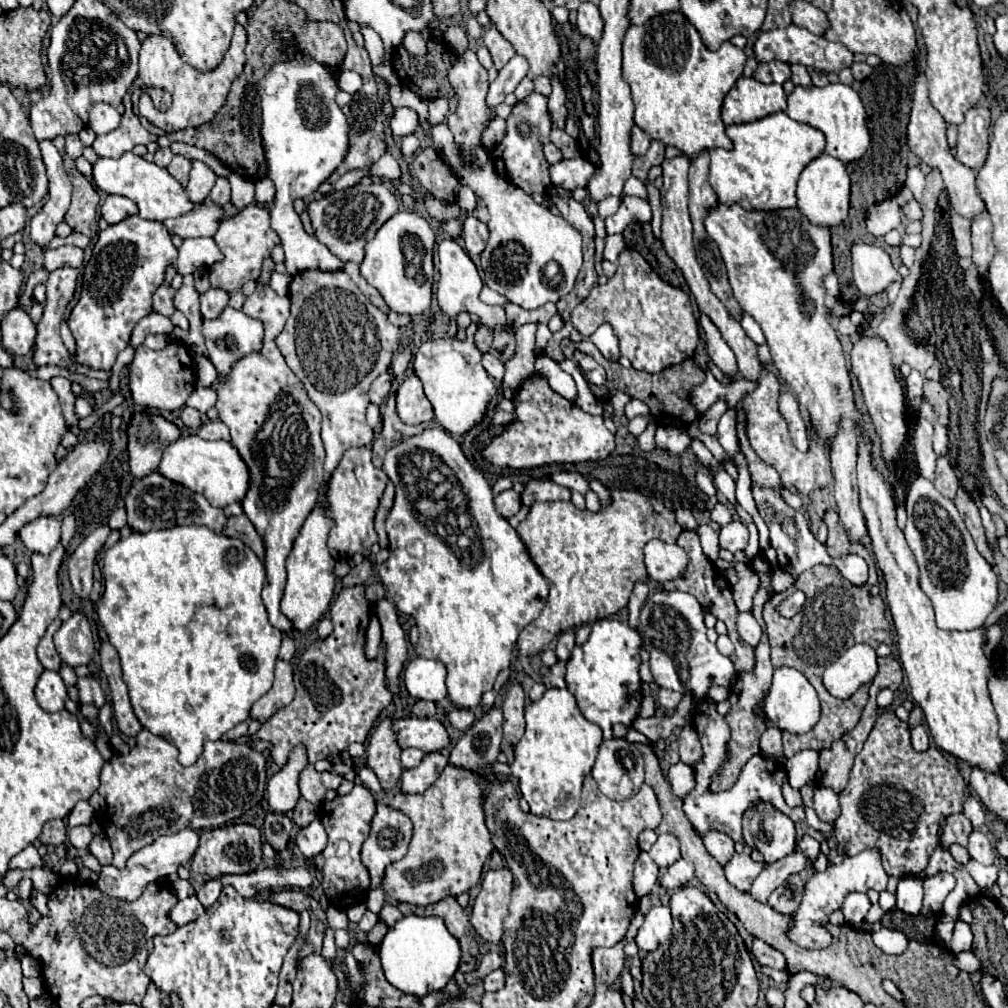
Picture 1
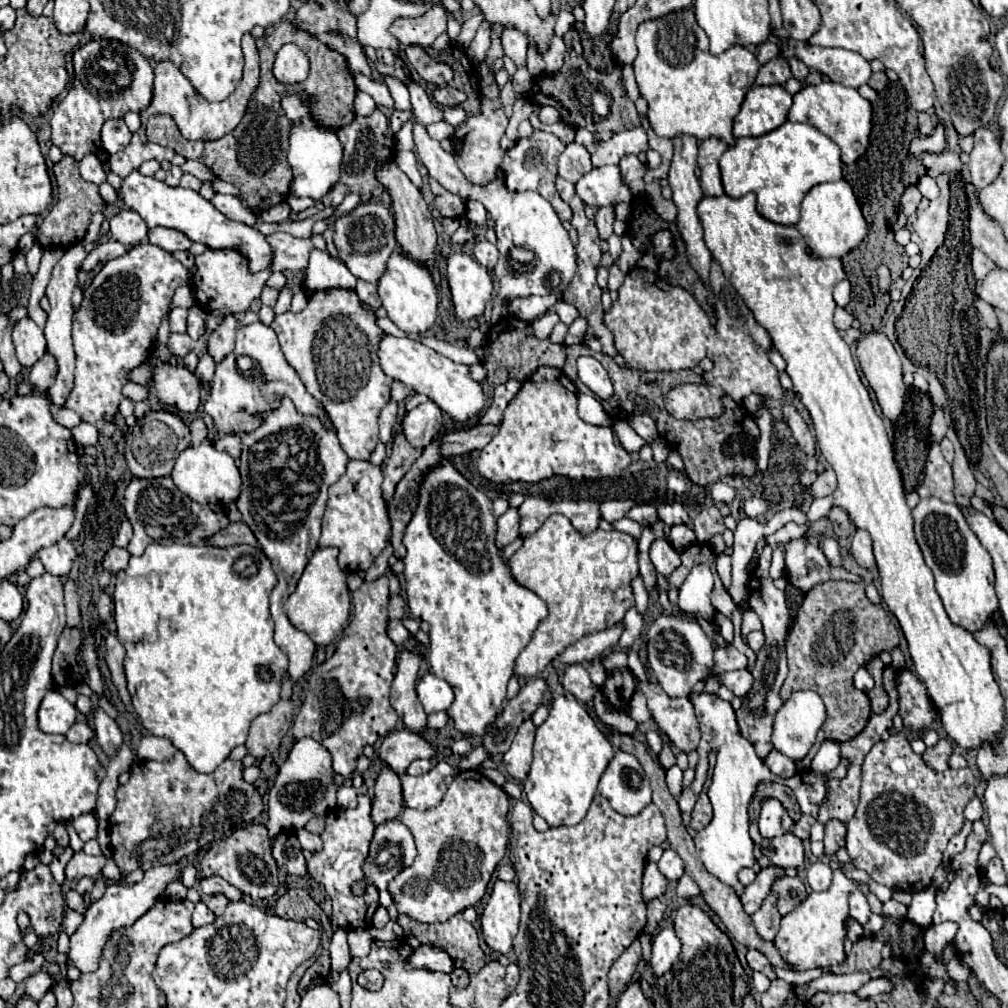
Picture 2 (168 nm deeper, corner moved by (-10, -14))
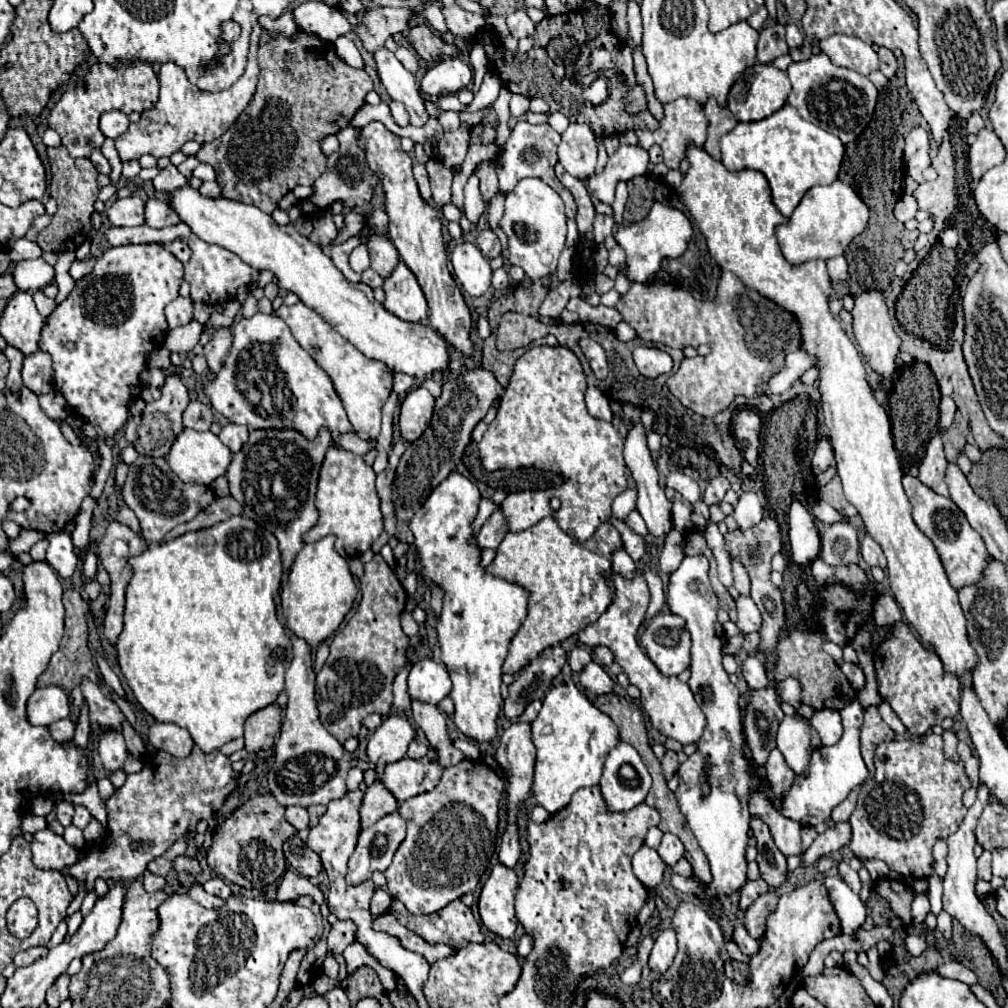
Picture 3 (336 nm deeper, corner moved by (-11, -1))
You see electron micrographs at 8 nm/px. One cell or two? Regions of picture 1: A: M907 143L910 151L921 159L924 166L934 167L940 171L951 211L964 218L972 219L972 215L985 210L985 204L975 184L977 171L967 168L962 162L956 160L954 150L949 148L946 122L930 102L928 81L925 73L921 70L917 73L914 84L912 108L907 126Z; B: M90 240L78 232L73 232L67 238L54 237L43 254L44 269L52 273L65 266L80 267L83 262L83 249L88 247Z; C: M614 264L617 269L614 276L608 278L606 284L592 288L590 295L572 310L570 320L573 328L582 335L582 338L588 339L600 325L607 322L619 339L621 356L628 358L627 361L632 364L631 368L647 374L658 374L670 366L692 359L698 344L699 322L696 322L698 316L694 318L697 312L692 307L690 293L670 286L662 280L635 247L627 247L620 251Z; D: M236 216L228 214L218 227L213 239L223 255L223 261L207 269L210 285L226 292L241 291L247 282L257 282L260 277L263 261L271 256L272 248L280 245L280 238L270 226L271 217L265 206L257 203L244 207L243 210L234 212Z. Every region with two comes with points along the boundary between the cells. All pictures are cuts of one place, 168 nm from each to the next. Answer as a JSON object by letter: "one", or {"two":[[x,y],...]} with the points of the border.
{"A":"one","B":{"two":[[47,249],[65,244],[76,245],[82,249]]},"C":"one","D":"one"}

